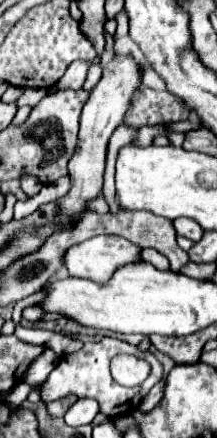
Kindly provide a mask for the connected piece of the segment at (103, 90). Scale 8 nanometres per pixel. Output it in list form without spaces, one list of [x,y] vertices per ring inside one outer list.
[[[115,55],[113,61],[103,67],[103,77],[101,81],[93,87],[89,101],[83,107],[81,113],[81,127],[79,127],[79,141],[75,147],[75,153],[69,161],[69,175],[73,181],[71,191],[57,201],[61,209],[59,225],[71,227],[73,221],[81,211],[85,211],[85,201],[93,199],[101,193],[103,189],[103,169],[105,169],[105,153],[107,153],[107,141],[111,133],[123,123],[123,117],[129,109],[133,91],[139,87],[139,69],[141,63],[133,55]]]

